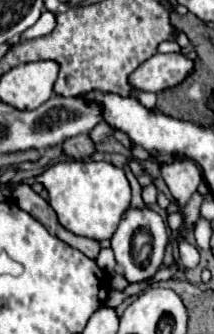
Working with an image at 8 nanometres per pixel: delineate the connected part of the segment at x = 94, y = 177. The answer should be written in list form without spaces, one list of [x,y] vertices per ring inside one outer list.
[[[65,161],[49,167],[41,177],[33,177],[29,183],[33,181],[41,181],[45,185],[49,191],[49,205],[67,231],[95,241],[113,237],[123,213],[131,203],[131,187],[123,169],[111,163]]]

